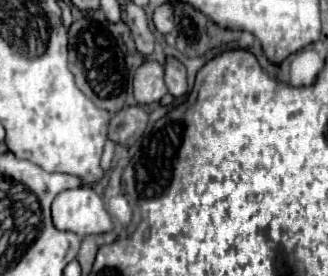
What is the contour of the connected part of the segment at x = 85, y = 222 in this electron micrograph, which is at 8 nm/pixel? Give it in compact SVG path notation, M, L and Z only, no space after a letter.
M90 186L60 192L52 204L52 220L58 230L70 230L78 236L112 230L112 220L104 202Z

